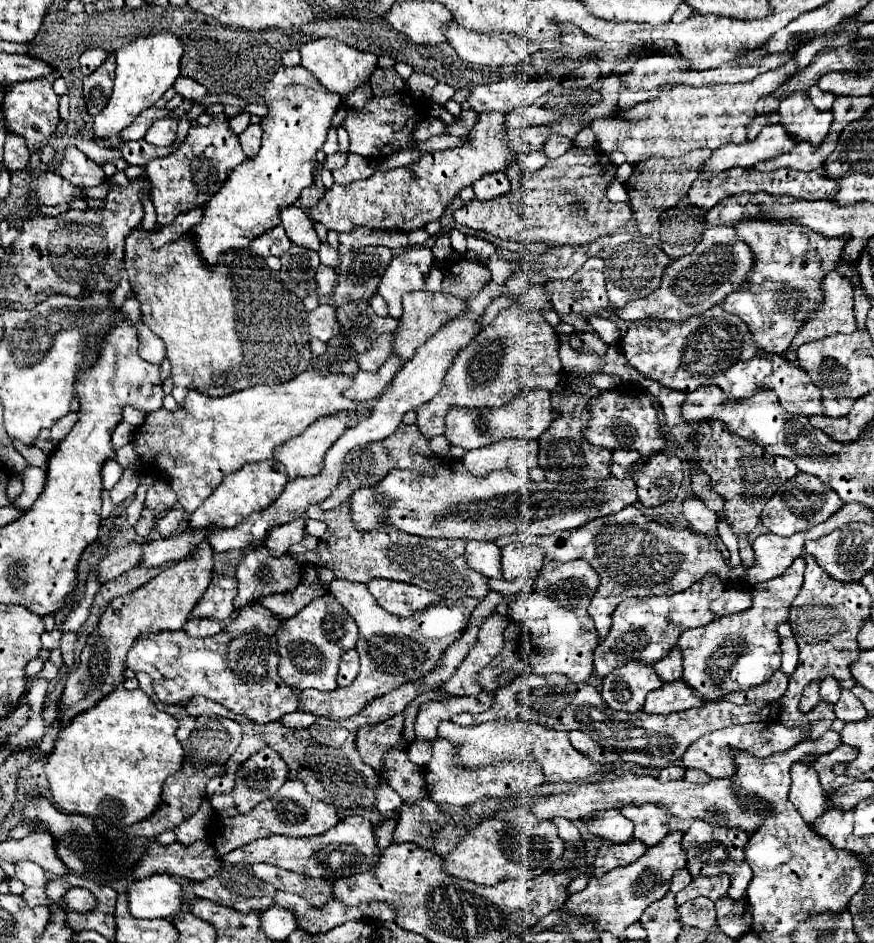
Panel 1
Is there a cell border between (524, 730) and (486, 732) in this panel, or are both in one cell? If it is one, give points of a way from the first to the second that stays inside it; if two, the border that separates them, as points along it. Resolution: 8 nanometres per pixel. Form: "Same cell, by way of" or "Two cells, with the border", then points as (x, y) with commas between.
Same cell, by way of (505, 738)

